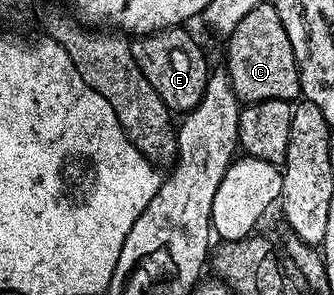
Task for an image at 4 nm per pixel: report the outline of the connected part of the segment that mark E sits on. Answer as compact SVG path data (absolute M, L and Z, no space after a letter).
M182 27L172 29L162 29L159 33L148 33L138 35L130 41L130 50L132 51L132 59L136 59L136 63L140 67L140 71L144 71L144 75L148 79L148 83L152 83L152 87L156 87L156 95L160 95L160 99L164 99L164 103L175 114L185 115L194 109L200 103L200 99L207 96L206 89L206 57L202 54L200 46L194 42L194 37Z

